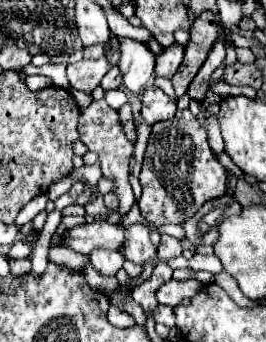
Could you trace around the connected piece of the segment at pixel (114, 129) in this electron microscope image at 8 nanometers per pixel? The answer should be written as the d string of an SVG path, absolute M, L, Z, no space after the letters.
M105 99L99 101L91 101L89 107L81 109L81 117L79 117L79 139L87 145L89 151L95 151L99 155L99 163L101 163L101 173L105 179L113 181L115 189L113 193L119 199L119 213L121 217L131 209L131 205L135 203L131 185L129 185L129 163L133 157L133 149L131 143L127 141L127 137L121 131L121 123L119 123L119 115L115 109L111 109Z

